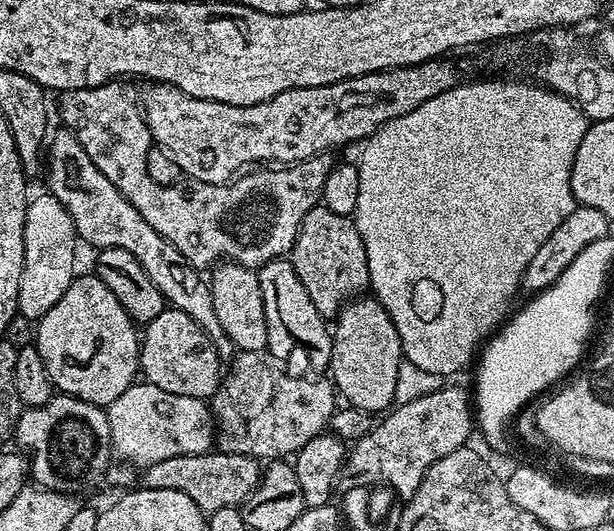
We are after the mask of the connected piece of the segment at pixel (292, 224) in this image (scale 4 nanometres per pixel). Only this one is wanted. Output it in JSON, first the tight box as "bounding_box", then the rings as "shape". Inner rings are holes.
{"bounding_box":[60,81,330,269],"shape":[[[110,81],[103,87],[60,92],[61,119],[65,122],[62,124],[75,133],[79,145],[87,149],[87,157],[95,161],[99,173],[103,173],[107,181],[111,181],[111,185],[115,185],[115,189],[119,189],[119,193],[123,193],[123,197],[127,197],[127,201],[139,209],[143,221],[147,221],[155,233],[171,241],[171,245],[175,245],[175,249],[179,249],[179,253],[183,253],[183,257],[187,257],[187,261],[191,261],[191,265],[198,269],[213,269],[222,261],[259,269],[267,261],[288,256],[297,240],[299,225],[303,225],[303,217],[307,217],[311,208],[322,202],[321,194],[330,164],[318,157],[292,165],[249,169],[227,183],[204,183],[195,179],[166,187],[155,185],[155,181],[151,181],[147,174],[147,153],[155,144],[145,113],[141,110],[138,96],[134,92],[132,95],[121,83],[124,82]]]}

